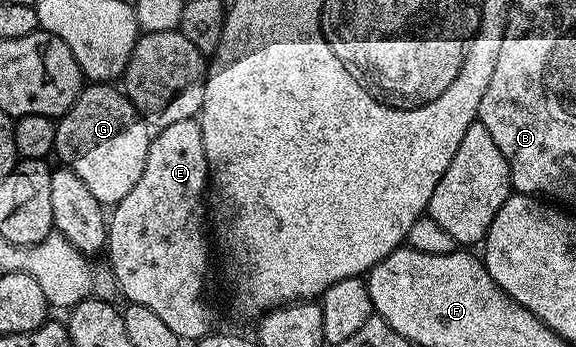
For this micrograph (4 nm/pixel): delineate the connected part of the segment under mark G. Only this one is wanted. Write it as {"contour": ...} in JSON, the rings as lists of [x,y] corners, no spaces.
{"contour":[[[89,83],[57,121],[53,153],[64,168],[75,171],[75,175],[83,179],[101,205],[112,207],[139,183],[139,175],[143,175],[147,163],[150,140],[150,126],[116,84]]]}

